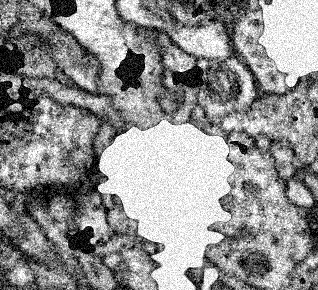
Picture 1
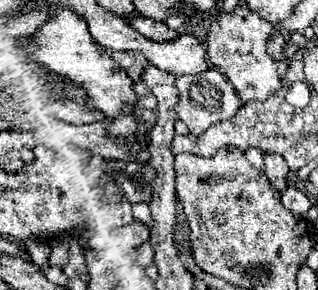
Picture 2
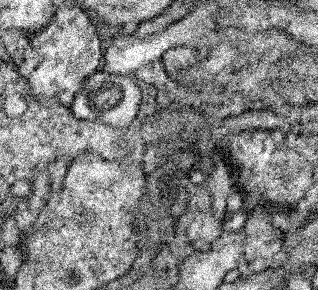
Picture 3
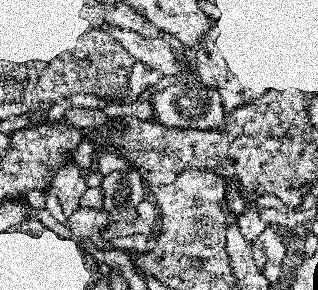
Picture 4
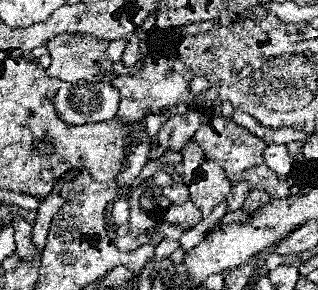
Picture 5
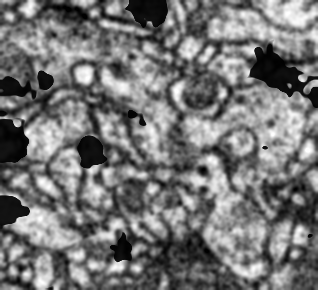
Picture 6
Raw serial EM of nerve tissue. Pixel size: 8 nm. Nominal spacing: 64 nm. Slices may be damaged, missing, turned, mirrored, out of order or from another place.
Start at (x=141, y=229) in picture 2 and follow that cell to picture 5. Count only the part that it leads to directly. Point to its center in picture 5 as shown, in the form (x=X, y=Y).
(x=187, y=216)

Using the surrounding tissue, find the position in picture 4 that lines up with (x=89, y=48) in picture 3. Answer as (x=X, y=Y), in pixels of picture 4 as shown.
(x=207, y=57)

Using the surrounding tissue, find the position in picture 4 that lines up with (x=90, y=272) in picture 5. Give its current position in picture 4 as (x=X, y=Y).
(x=180, y=276)

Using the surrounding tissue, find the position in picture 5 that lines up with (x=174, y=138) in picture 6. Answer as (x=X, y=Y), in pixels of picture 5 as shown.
(x=108, y=146)

